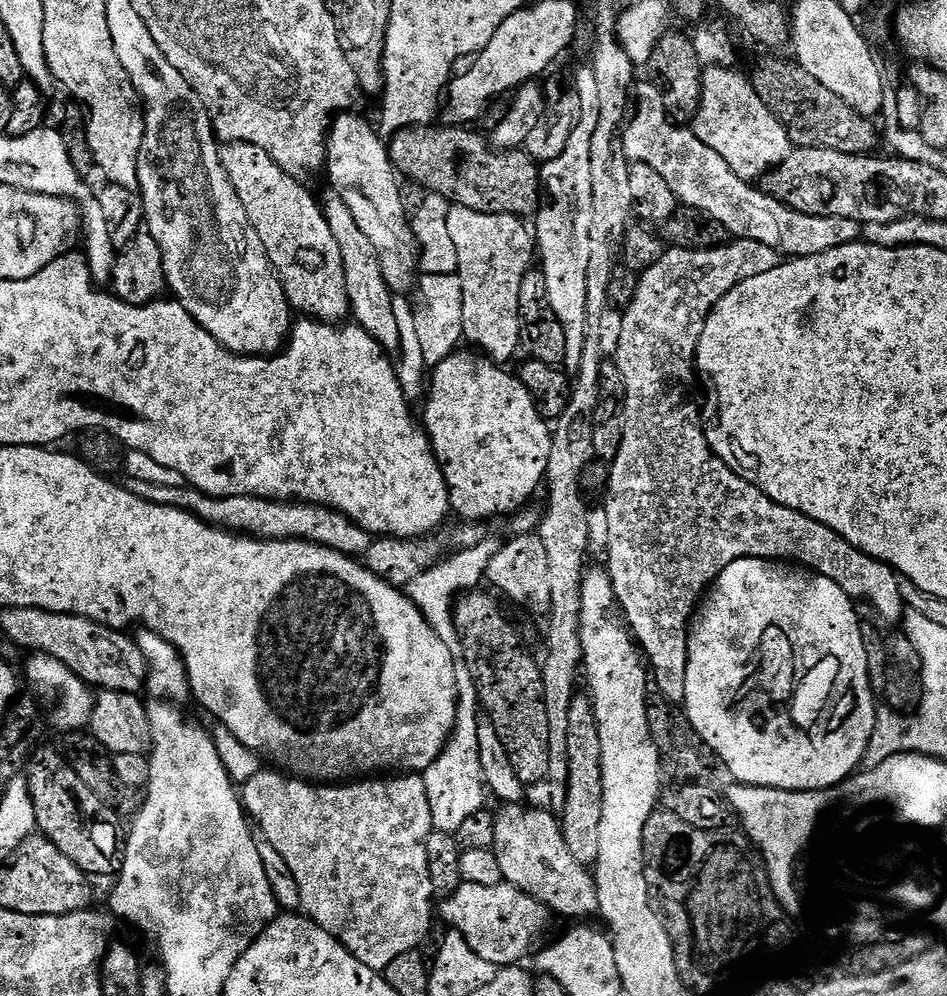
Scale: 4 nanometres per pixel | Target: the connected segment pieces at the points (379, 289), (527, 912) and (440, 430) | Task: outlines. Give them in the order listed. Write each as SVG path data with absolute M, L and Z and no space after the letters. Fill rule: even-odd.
M328 190L324 200L322 196L322 207L330 231L334 233L334 238L338 238L338 246L342 250L351 319L359 328L366 330L377 344L381 346L399 345L398 320L394 318L394 306L392 305L394 294L384 281L374 246L370 246L370 240L366 238L366 234L358 230L358 224L351 217L346 202L342 202L342 198L335 190Z
M464 882L445 900L448 901L441 908L439 905L439 915L441 912L445 922L456 927L478 958L497 966L519 965L520 959L533 951L532 943L548 928L548 905L507 882L494 886Z
M454 351L440 365L431 369L426 384L422 424L426 429L428 443L432 446L432 453L443 467L451 511L457 512L460 515L457 517L468 522L488 522L491 516L502 516L506 512L512 514L525 507L531 501L528 499L535 494L536 487L545 483L553 429L549 422L547 424L540 417L536 409L537 401L519 375L512 373L511 376L507 367L475 351L462 351Z

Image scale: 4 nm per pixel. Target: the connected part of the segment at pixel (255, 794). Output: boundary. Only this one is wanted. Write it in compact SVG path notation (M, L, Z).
M261 770L242 785L242 803L247 815L255 823L256 820L260 823L259 831L264 832L266 838L270 838L270 846L274 846L274 850L278 850L278 854L282 854L286 866L290 866L290 874L294 874L294 882L298 886L300 908L306 913L308 919L314 921L322 930L329 932L343 948L350 954L354 954L354 958L358 958L358 962L370 966L379 973L383 973L384 968L390 966L390 962L394 962L394 958L398 958L398 954L417 951L421 947L420 943L427 938L428 931L432 928L432 912L434 916L434 904L432 908L434 893L430 882L430 870L426 862L426 842L434 829L425 777L423 775L396 776L400 774L392 774L389 775L392 776L389 780L356 778L353 784L344 784L348 782L309 782L291 774L285 774L280 770L272 771L276 772Z

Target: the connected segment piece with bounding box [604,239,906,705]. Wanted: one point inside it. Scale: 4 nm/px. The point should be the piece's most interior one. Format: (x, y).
(677, 515)

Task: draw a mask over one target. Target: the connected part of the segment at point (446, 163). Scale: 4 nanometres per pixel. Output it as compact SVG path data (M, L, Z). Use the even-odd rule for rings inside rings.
M468 126L436 127L404 128L387 141L388 157L401 177L409 176L425 193L446 198L457 208L521 218L537 211L542 200L540 169L527 152L493 150L485 137L484 141Z

